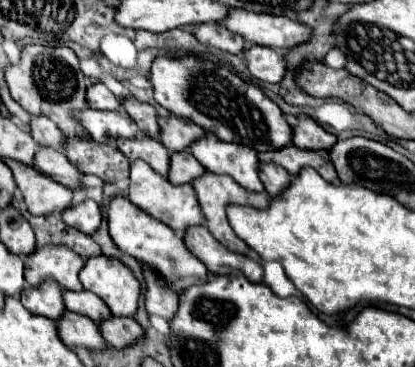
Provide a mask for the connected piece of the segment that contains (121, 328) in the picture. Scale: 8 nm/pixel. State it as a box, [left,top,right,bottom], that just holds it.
[99,316,143,348]

